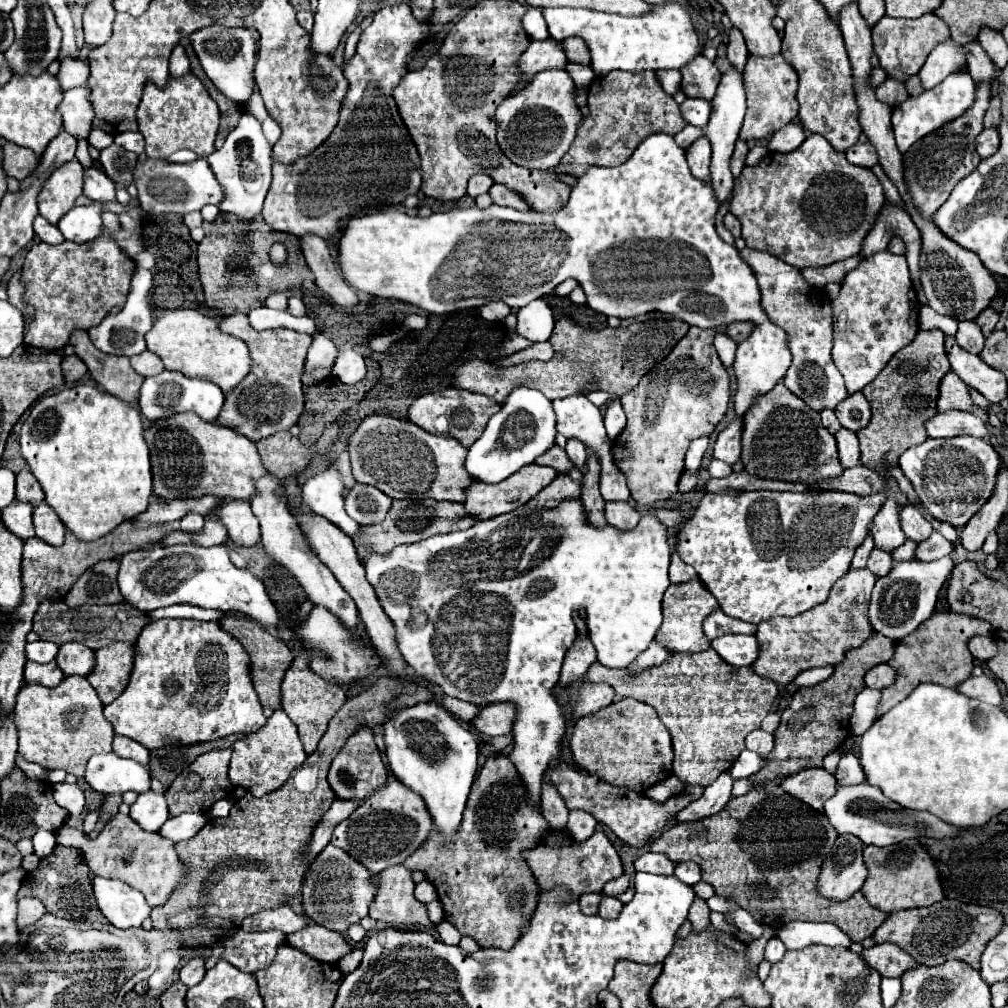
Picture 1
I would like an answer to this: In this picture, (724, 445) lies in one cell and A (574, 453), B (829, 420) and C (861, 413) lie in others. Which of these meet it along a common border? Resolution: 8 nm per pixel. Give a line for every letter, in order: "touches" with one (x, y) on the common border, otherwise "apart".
A: apart
B: apart
C: apart

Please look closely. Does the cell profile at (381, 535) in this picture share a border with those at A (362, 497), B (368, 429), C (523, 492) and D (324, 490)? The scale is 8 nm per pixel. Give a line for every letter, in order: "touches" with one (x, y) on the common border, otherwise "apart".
A: touches (382, 519)
B: touches (427, 498)
C: touches (468, 513)
D: touches (359, 534)

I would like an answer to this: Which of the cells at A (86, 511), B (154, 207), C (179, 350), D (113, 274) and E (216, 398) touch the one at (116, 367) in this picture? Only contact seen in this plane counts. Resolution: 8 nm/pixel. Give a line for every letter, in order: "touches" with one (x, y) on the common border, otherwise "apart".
A: touches (113, 395)
B: apart
C: apart
D: touches (74, 331)
E: touches (139, 390)

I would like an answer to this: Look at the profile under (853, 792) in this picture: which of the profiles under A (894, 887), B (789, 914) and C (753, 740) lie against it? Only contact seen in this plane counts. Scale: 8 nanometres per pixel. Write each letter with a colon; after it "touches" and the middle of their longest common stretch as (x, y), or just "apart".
A: touches (893, 843)
B: touches (830, 823)
C: apart

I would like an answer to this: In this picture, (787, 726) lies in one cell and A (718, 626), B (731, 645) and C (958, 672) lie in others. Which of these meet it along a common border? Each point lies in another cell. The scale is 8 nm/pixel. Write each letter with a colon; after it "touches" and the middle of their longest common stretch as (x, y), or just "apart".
A: apart
B: apart
C: touches (893, 652)

